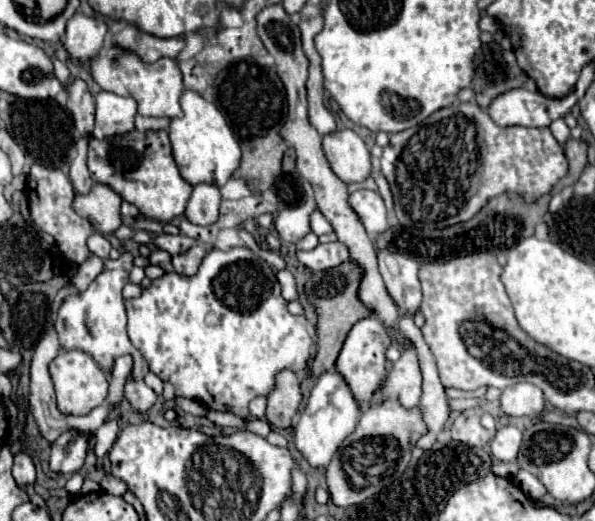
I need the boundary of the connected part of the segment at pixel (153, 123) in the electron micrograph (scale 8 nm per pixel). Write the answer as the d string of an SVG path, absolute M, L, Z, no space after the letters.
M136 116L136 128L138 132L148 132L148 130L166 130L170 124L170 118L146 118L146 116Z

